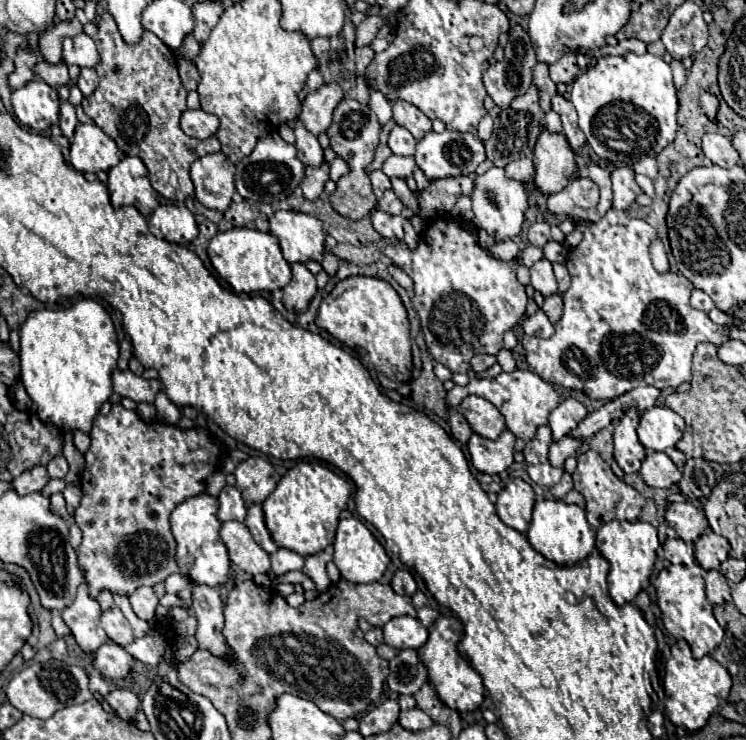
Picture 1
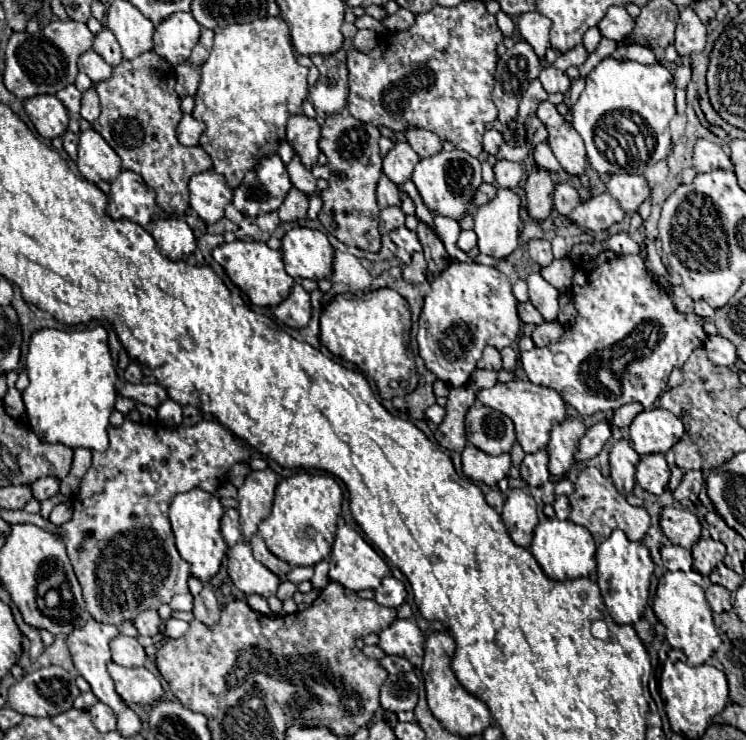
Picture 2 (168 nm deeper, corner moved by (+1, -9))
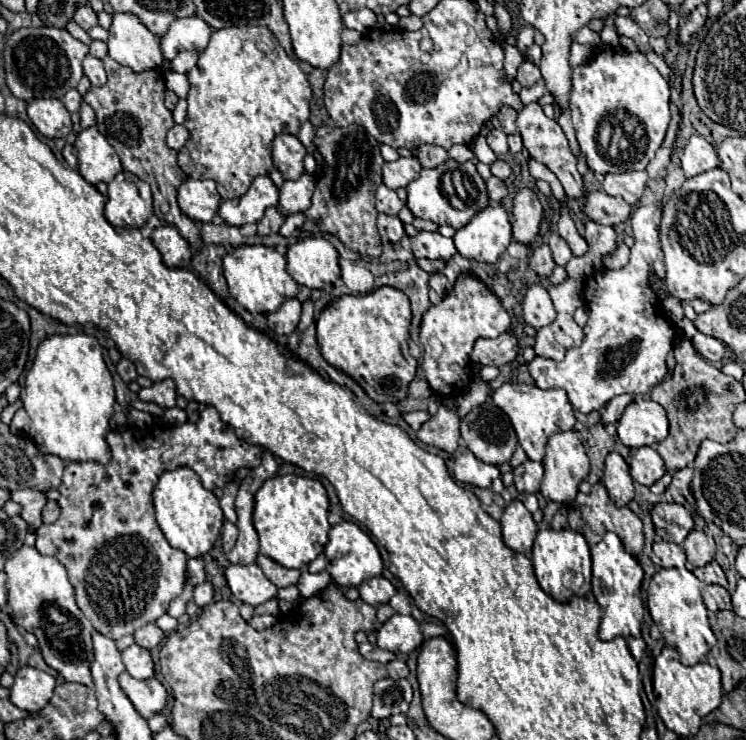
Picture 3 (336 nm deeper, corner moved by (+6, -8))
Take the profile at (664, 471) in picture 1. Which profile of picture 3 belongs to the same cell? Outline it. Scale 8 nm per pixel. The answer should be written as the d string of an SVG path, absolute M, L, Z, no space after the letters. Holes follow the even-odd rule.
M642 446L636 450L636 454L630 460L630 476L632 480L644 484L644 486L652 486L656 480L660 480L666 474L664 462L660 458L660 454L650 448L650 446Z

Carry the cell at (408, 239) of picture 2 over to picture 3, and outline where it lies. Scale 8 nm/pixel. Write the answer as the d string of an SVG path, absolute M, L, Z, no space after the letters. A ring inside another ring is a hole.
M416 232L410 236L410 248L416 258L430 258L430 260L450 260L456 254L456 246L452 238L444 238L440 232Z

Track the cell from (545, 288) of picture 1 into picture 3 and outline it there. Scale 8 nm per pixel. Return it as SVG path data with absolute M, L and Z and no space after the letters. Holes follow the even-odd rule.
M540 284L528 286L522 308L524 308L524 320L536 330L552 324L556 318L556 310L554 310L554 304L550 302L550 294Z

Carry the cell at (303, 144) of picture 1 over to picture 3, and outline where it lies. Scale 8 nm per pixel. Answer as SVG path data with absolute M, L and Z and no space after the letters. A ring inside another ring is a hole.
M302 174L298 180L286 180L280 188L280 202L278 210L282 214L294 214L304 212L310 206L310 198L314 192L314 176Z

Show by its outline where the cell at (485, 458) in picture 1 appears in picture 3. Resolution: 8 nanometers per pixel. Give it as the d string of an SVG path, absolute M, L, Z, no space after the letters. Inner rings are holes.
M460 446L454 454L454 476L458 482L472 484L478 488L490 488L492 480L500 478L500 470L494 464L478 460L466 446Z

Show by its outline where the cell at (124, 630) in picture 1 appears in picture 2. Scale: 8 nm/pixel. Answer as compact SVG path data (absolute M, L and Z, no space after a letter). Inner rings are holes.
M119 635L111 641L111 653L113 661L121 667L143 667L147 661L143 645L139 645L137 639L127 635Z

